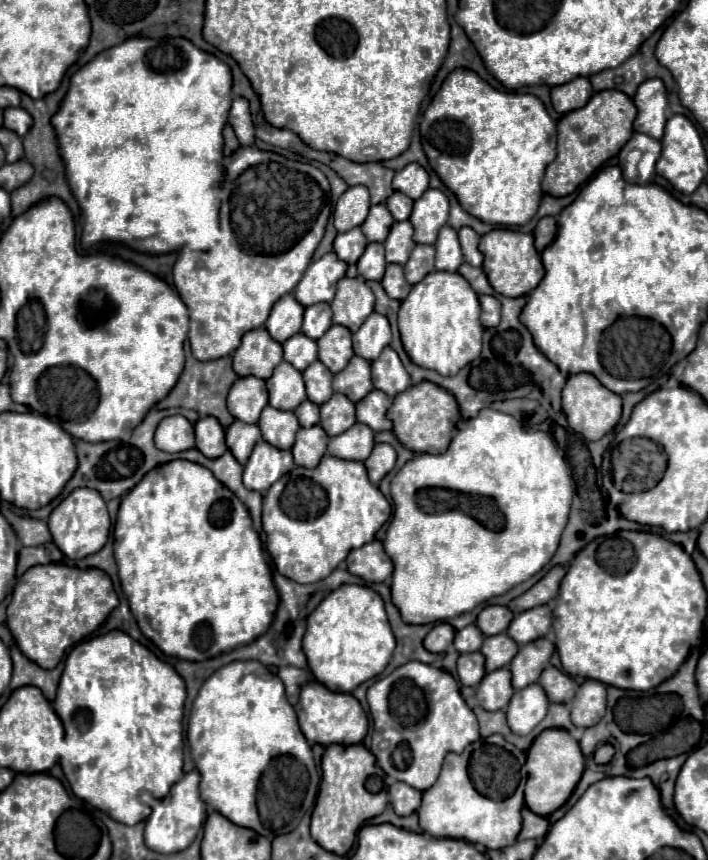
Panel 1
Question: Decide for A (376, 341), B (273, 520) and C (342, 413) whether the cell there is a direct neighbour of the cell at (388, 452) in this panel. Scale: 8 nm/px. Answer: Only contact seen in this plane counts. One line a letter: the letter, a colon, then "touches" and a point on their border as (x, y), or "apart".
A: apart
B: touches (368, 475)
C: apart

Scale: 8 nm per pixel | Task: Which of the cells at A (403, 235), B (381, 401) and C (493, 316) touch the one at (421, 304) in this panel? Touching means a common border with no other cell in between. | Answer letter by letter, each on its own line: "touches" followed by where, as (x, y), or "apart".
A: apart
B: apart
C: touches (480, 313)

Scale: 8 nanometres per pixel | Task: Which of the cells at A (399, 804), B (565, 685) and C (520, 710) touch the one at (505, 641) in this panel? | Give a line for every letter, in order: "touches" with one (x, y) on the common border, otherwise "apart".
A: apart
B: apart
C: apart

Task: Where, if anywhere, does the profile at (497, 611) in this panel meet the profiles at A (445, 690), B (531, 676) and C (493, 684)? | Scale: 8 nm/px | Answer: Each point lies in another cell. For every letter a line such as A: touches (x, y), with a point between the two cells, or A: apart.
A: apart
B: apart
C: apart

